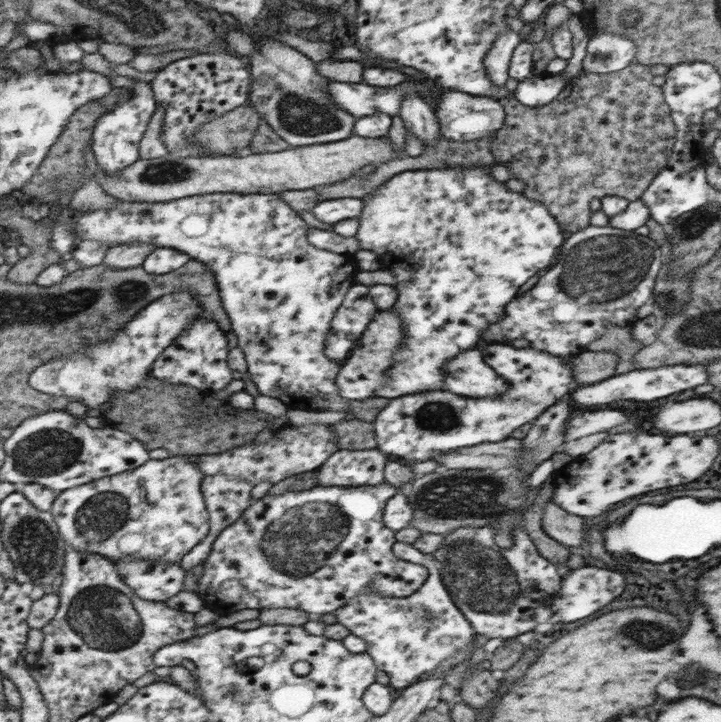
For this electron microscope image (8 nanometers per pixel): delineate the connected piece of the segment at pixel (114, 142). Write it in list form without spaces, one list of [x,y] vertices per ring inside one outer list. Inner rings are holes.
[[[136,80],[133,87],[127,88],[132,91],[131,98],[120,105],[116,104],[98,120],[98,128],[94,128],[95,144],[93,150],[99,166],[102,166],[110,176],[118,174],[120,170],[132,166],[136,160],[140,160],[140,142],[146,132],[152,115],[155,113],[156,97],[151,89],[151,84],[144,80]]]

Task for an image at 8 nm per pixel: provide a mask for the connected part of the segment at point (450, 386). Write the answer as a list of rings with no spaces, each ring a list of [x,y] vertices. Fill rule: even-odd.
[[[477,349],[464,352],[449,362],[444,389],[467,398],[502,399],[510,388],[508,377],[498,375],[488,364],[484,364]]]

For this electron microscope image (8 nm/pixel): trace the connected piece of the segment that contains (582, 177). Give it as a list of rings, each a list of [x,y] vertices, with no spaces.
[[[637,64],[636,66],[626,67],[617,73],[606,75],[596,75],[594,72],[583,71],[578,78],[565,86],[564,94],[541,107],[527,107],[514,97],[504,99],[501,103],[505,105],[505,124],[495,134],[495,138],[490,143],[490,150],[496,163],[506,166],[514,174],[514,179],[524,182],[523,192],[525,196],[529,197],[530,200],[542,201],[542,204],[548,207],[554,216],[558,217],[561,227],[566,229],[568,236],[590,227],[590,220],[594,220],[590,210],[590,200],[593,198],[601,199],[606,196],[623,196],[630,202],[640,199],[644,192],[648,190],[649,184],[657,179],[658,172],[662,168],[666,168],[666,164],[674,156],[674,147],[677,144],[678,135],[677,121],[674,120],[673,108],[670,108],[670,103],[666,100],[665,89],[662,88],[662,84],[654,84],[654,72],[650,71],[650,66]]]

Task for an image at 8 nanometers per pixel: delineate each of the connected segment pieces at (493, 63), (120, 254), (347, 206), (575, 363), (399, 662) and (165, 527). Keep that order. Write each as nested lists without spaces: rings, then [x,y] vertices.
[[[508,30],[498,36],[493,48],[490,48],[485,58],[486,72],[489,79],[498,87],[506,86],[509,77],[509,66],[514,48],[520,44],[518,33]]]
[[[134,241],[132,243],[116,244],[104,258],[104,263],[115,269],[129,269],[142,266],[144,259],[156,250],[156,245]]]
[[[334,198],[318,202],[313,214],[322,222],[330,225],[341,220],[359,218],[365,208],[365,201],[359,198]]]
[[[582,352],[571,362],[574,385],[590,385],[613,377],[619,357],[611,352]]]
[[[399,541],[394,543],[393,552],[400,560],[420,564],[428,570],[429,573],[424,584],[414,594],[404,598],[378,595],[378,593],[372,592],[362,593],[351,602],[346,603],[340,610],[335,611],[334,615],[336,615],[338,624],[348,628],[352,634],[367,642],[367,653],[377,661],[377,667],[388,674],[390,686],[397,692],[414,685],[420,678],[420,674],[433,672],[450,656],[455,656],[462,650],[470,650],[477,632],[474,631],[460,609],[456,607],[450,593],[446,590],[446,586],[442,583],[440,564],[438,564],[437,557],[434,554],[425,554],[416,549],[413,544]]]
[[[171,455],[162,460],[150,459],[134,472],[108,476],[106,479],[61,492],[52,512],[60,525],[62,535],[82,552],[102,555],[111,561],[146,558],[180,563],[198,542],[206,538],[210,530],[210,513],[200,491],[205,476],[200,469],[198,455],[195,456],[195,464],[189,455]]]

